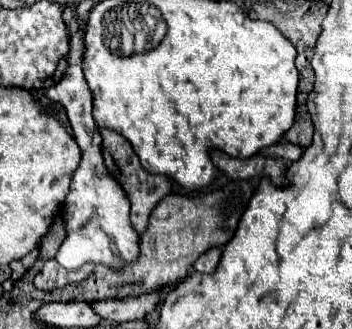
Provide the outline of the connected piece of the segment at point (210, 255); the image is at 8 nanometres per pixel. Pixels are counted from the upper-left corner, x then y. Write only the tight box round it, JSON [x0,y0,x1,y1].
[195,248,221,274]

